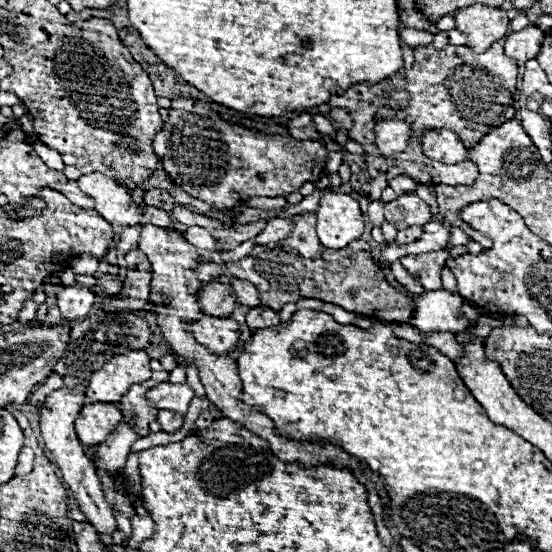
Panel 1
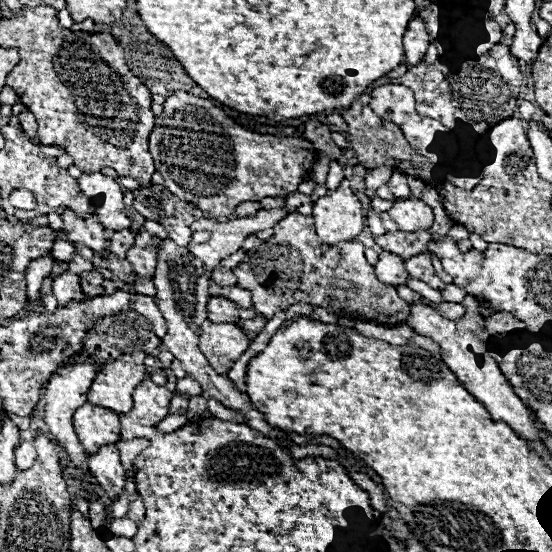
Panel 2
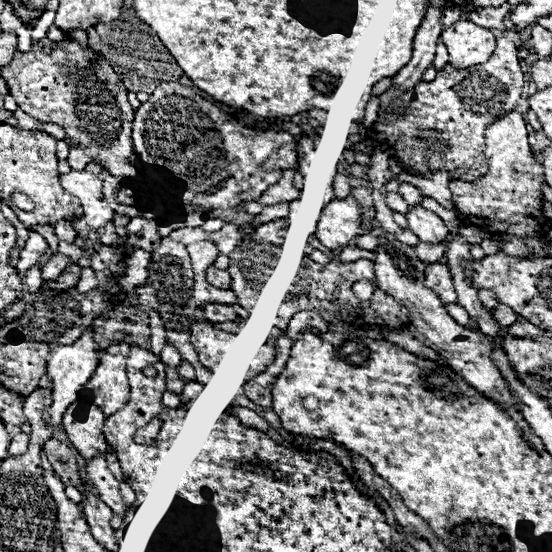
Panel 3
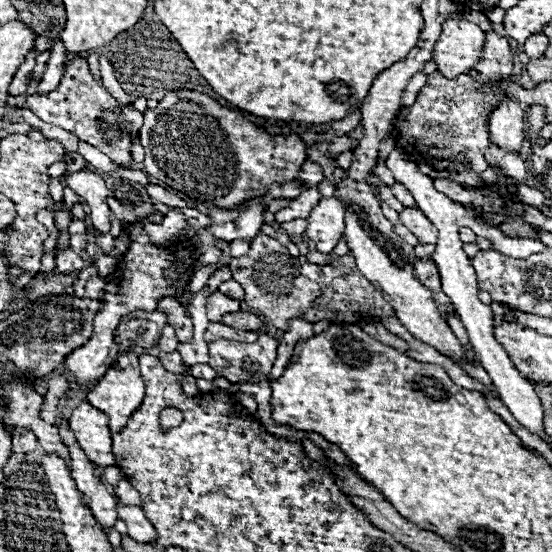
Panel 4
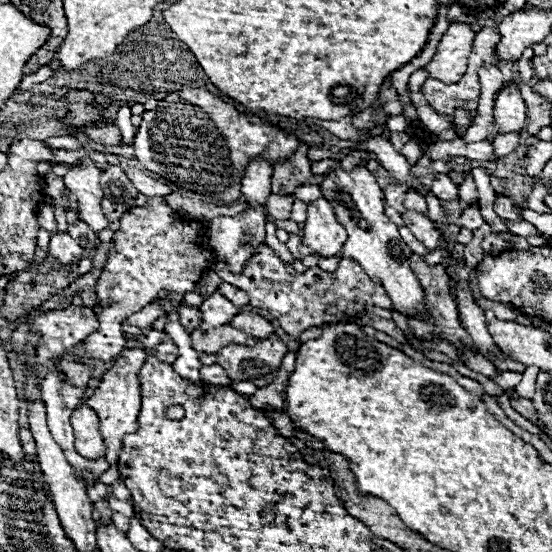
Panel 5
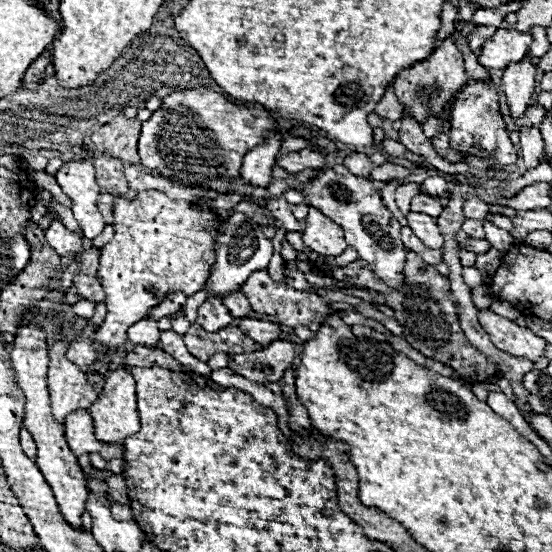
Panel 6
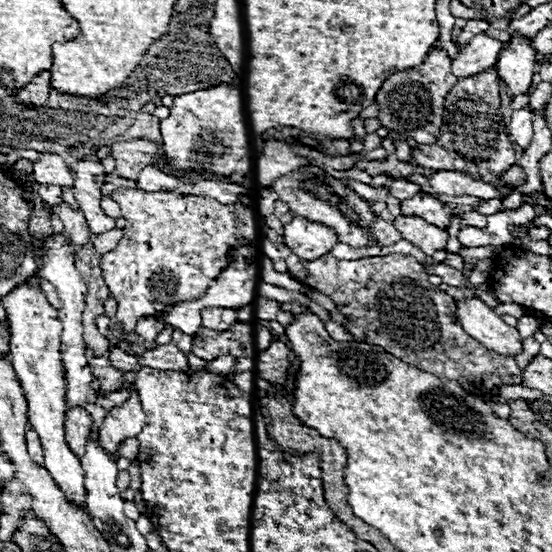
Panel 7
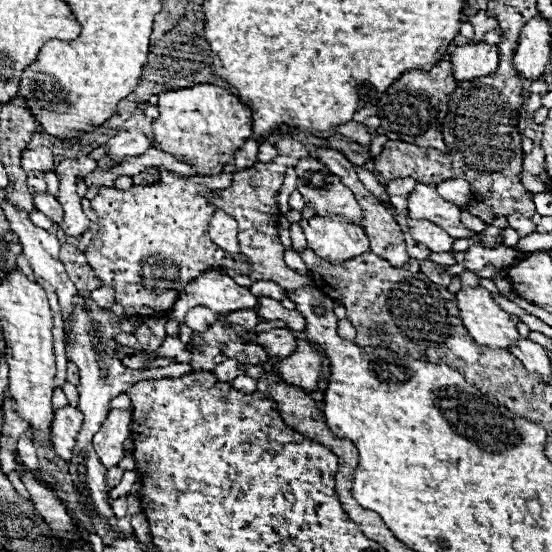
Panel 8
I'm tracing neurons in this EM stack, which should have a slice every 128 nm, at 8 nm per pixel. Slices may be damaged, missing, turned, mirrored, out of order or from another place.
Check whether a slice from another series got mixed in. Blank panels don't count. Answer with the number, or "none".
none

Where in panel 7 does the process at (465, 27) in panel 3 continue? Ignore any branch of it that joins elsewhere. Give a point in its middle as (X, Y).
(409, 102)

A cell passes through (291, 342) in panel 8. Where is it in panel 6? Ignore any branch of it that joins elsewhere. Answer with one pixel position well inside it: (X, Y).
(262, 332)

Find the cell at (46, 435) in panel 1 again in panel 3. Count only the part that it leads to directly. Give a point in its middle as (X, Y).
(71, 367)

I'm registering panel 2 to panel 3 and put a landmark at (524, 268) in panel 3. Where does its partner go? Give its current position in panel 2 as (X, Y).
(513, 263)

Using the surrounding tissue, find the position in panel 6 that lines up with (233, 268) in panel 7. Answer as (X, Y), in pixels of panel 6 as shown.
(219, 268)

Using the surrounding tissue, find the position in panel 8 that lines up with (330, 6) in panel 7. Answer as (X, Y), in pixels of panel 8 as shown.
(341, 6)

